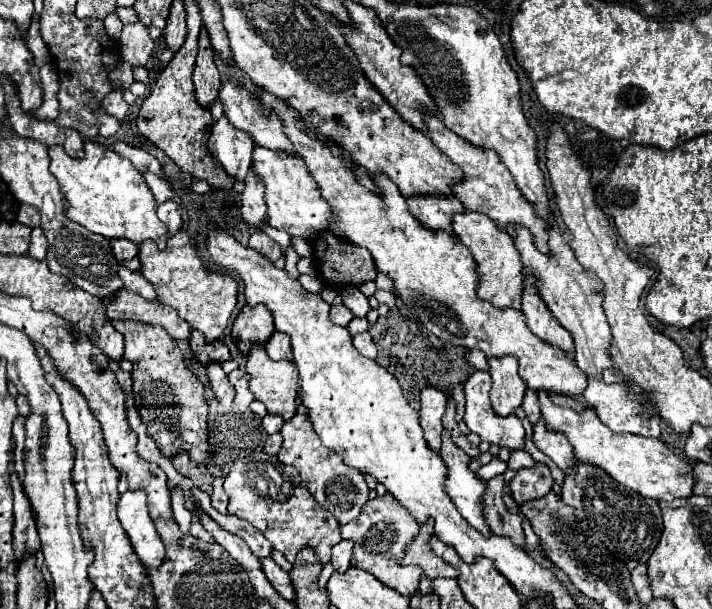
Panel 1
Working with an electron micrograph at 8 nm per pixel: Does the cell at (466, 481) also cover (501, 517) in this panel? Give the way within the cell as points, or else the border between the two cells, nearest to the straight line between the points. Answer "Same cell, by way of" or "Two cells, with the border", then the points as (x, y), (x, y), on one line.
Two cells, with the border (486, 481), (486, 494), (483, 494), (483, 502), (486, 506), (484, 511), (487, 524), (490, 524), (491, 530), (494, 533)

